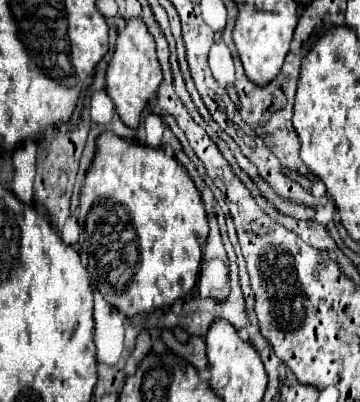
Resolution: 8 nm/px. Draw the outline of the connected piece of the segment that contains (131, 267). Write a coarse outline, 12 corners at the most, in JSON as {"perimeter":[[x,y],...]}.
{"perimeter":[[109,131],[77,221],[125,317],[193,291],[207,213],[161,147]]}

